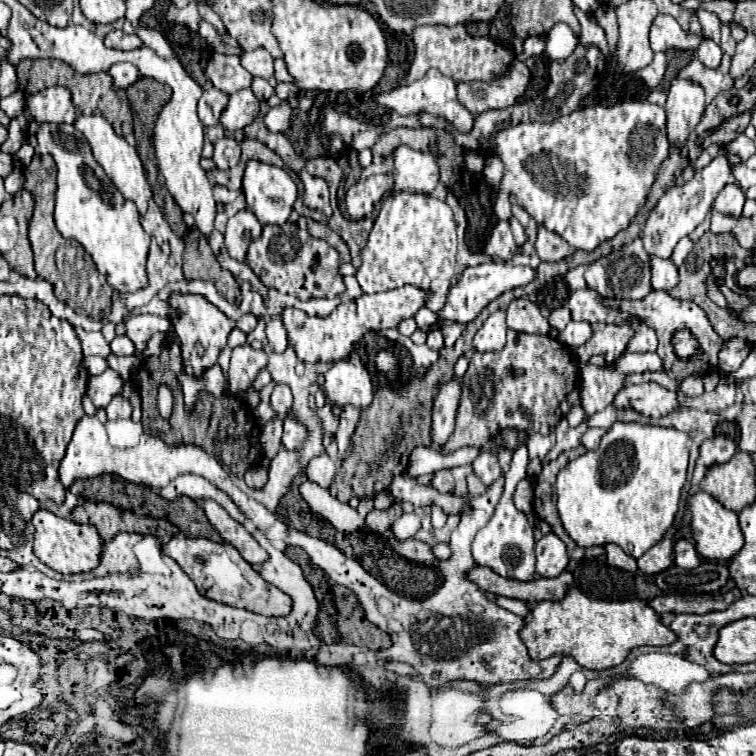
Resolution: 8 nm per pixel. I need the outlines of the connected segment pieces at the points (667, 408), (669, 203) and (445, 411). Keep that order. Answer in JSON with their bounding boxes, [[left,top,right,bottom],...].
[[613,382,679,418],[641,148,735,256],[431,382,461,448]]

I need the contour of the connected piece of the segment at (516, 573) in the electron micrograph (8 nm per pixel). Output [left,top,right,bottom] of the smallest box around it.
[473,446,535,582]

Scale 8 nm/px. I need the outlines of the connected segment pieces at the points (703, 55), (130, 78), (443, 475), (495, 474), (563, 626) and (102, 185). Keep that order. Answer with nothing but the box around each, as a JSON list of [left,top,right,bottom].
[[697,38,721,68],[109,62,139,90],[431,470,455,492],[473,452,501,486],[521,588,677,670],[29,122,151,292]]

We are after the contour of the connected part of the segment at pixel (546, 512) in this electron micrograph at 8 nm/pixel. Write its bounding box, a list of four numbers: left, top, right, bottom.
[533,445,586,560]

